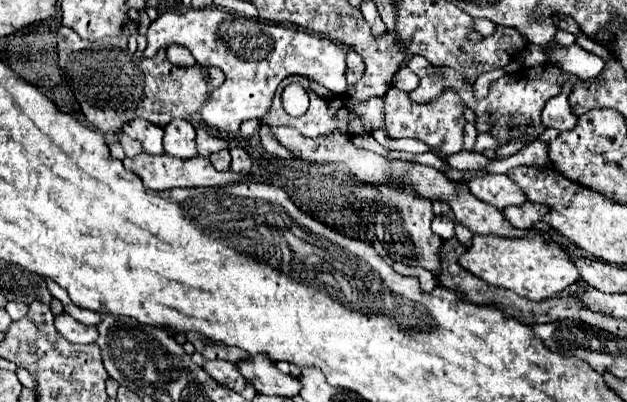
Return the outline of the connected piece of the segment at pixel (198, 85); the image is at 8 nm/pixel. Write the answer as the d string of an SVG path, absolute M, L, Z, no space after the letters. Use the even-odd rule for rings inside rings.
M128 20L120 36L98 42L82 40L72 28L58 28L58 56L64 62L66 80L86 120L102 132L120 132L134 118L148 118L152 124L164 128L170 118L190 118L208 100L210 86L204 68L176 68L168 62L164 48L150 60L128 52L126 42L138 28L136 20Z

